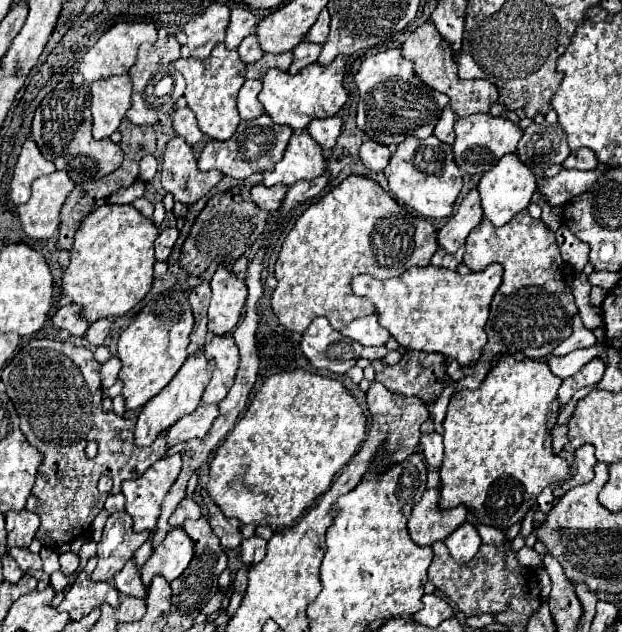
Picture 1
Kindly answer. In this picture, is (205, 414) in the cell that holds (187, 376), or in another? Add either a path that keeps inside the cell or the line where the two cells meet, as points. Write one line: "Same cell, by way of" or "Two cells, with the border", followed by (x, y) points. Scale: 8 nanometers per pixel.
Two cells, with the border (167, 430), (181, 416), (187, 415), (187, 412), (194, 411), (201, 402)

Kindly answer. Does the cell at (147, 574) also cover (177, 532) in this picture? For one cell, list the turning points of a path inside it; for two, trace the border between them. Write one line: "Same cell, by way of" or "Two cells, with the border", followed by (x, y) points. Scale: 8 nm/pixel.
Same cell, by way of (162, 557)

